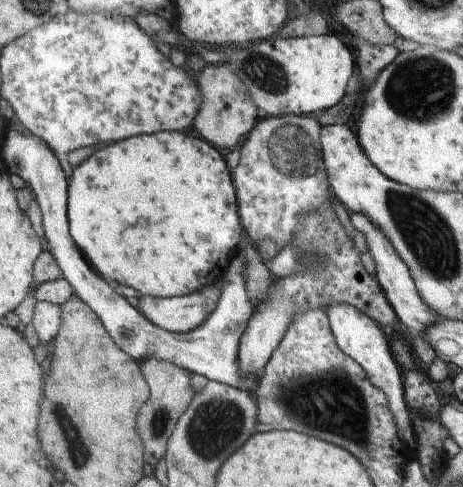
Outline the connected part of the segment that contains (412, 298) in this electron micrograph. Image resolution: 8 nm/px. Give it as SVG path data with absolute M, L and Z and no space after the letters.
M352 212L351 217L356 230L365 235L367 251L374 261L374 276L377 278L378 286L381 286L381 289L385 291L389 305L394 309L394 314L397 314L398 320L404 326L407 326L411 332L420 334L424 328L429 328L440 317L422 302L422 298L417 293L416 284L413 282L413 277L409 274L408 267L395 253L386 235L382 234L382 231L379 231L378 227L373 222L370 222L366 215Z

